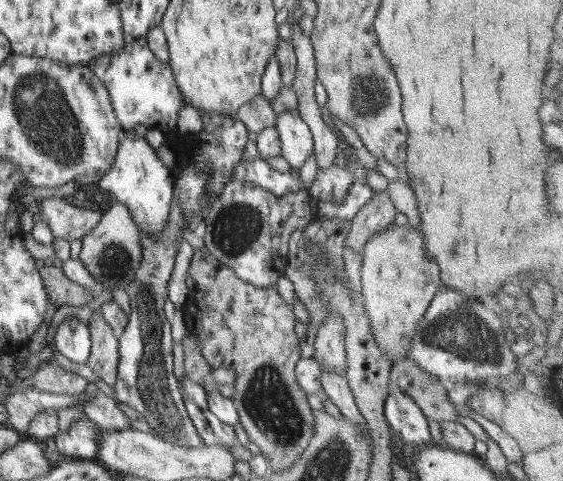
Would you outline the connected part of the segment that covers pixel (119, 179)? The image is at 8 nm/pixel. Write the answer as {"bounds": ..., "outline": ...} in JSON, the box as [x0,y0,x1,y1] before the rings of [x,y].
{"bounds":[98,131,174,240],"outline":[[[129,131],[121,138],[113,166],[98,180],[98,186],[111,192],[115,201],[122,202],[131,211],[139,232],[143,231],[144,236],[153,237],[154,240],[163,240],[163,234],[168,229],[170,202],[174,196],[174,177],[173,170],[161,162],[156,149],[147,142],[146,137],[138,137]]]}

